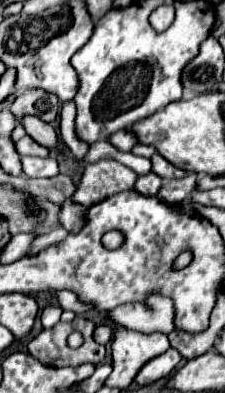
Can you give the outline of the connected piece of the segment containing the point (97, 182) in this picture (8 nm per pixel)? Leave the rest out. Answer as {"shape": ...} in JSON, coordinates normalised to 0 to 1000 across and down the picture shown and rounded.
{"shape":[[[449,407],[449,412],[396,417],[351,463],[342,489],[316,499],[316,514],[396,529],[493,494],[582,483],[600,468],[600,453],[609,443],[591,433],[502,407]]]}

